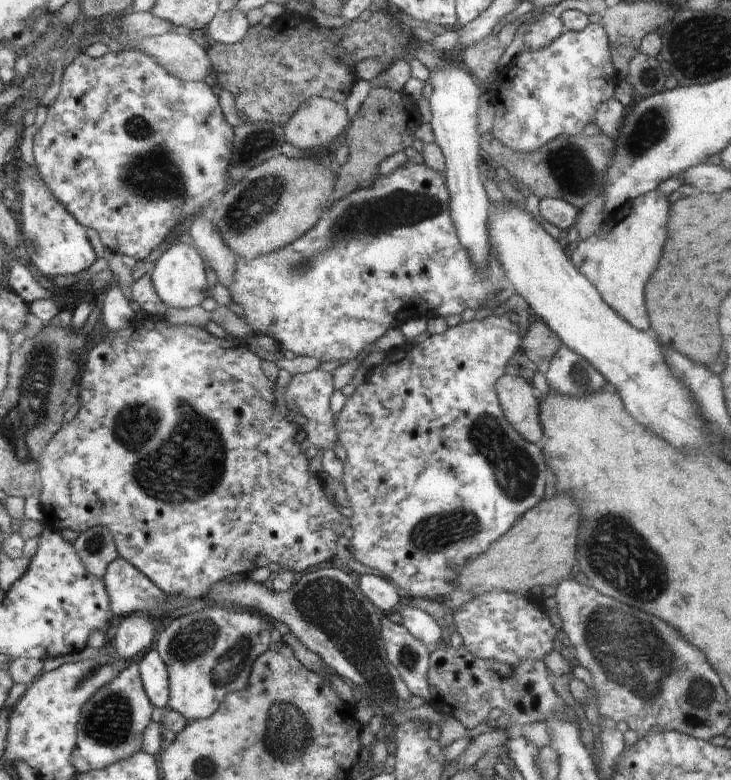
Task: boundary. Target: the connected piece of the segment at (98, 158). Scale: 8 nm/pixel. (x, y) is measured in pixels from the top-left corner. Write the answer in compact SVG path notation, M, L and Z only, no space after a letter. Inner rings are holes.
M140 49L109 51L99 58L90 57L82 52L65 66L59 94L54 102L47 106L47 118L34 135L34 162L53 195L75 216L76 220L82 220L86 228L96 230L102 244L108 250L143 261L152 250L164 242L180 218L183 218L182 222L184 222L190 215L197 216L206 208L206 204L227 185L227 168L231 161L234 135L235 129L228 124L219 105L219 98L204 81L177 79L153 56Z

